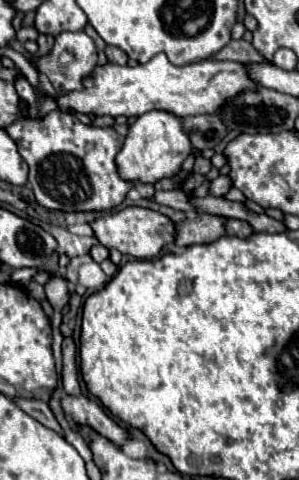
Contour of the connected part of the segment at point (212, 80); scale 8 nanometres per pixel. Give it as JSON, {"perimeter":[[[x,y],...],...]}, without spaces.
{"perimeter":[[[157,53],[151,61],[147,61],[147,63],[141,63],[141,65],[135,65],[135,67],[131,67],[131,65],[115,65],[115,63],[107,63],[107,65],[97,65],[87,77],[83,77],[81,79],[81,91],[71,91],[71,93],[63,93],[63,95],[59,95],[59,93],[55,93],[55,89],[53,89],[53,85],[51,85],[51,81],[49,81],[49,77],[43,73],[43,71],[39,71],[37,67],[35,67],[35,71],[37,71],[37,77],[39,77],[39,85],[35,87],[35,95],[37,95],[37,101],[39,99],[53,99],[55,103],[57,103],[57,109],[59,111],[63,111],[63,113],[81,113],[81,115],[109,115],[109,117],[121,117],[121,115],[125,115],[125,117],[139,117],[139,115],[143,115],[143,113],[147,113],[147,111],[169,111],[169,113],[175,113],[177,117],[187,117],[187,115],[201,115],[201,113],[215,113],[221,105],[225,105],[233,95],[237,95],[237,93],[241,93],[241,91],[245,91],[245,89],[255,89],[257,85],[249,79],[249,75],[247,75],[247,71],[245,71],[245,65],[243,63],[233,63],[233,61],[201,61],[201,63],[195,63],[195,65],[183,65],[183,67],[177,67],[177,65],[173,65],[169,59],[167,59],[167,55],[165,53]]]}

